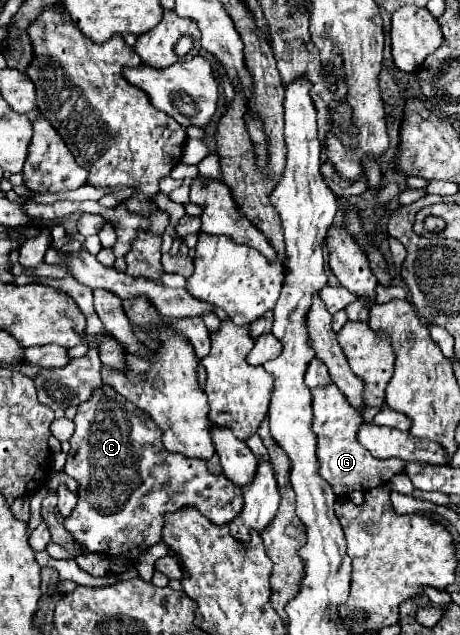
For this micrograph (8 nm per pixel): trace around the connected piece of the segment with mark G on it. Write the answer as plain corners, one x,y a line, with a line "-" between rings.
328,382
322,388
312,390
314,398
314,422
312,430
318,438
318,474
334,488
334,492
342,492
346,496
352,492
350,488
374,488
382,484
382,478
390,482
392,476
404,474
406,462
402,460
378,460
374,458
356,438
360,426
364,424
362,416
344,400
344,394
338,392
334,382

